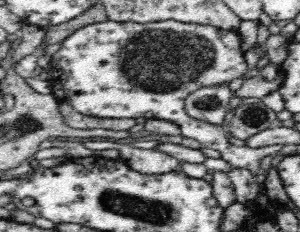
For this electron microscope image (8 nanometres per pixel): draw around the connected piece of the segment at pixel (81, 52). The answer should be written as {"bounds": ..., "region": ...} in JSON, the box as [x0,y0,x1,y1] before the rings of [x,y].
{"bounds":[49,20,282,182],"region":[[[105,20],[76,29],[51,56],[49,86],[54,98],[96,118],[164,118],[175,121],[184,137],[218,150],[230,165],[249,168],[261,182],[260,158],[276,154],[282,144],[262,148],[238,146],[226,137],[222,125],[192,118],[185,113],[184,99],[198,88],[226,84],[248,70],[237,32],[212,26],[164,22],[116,22]]]}

